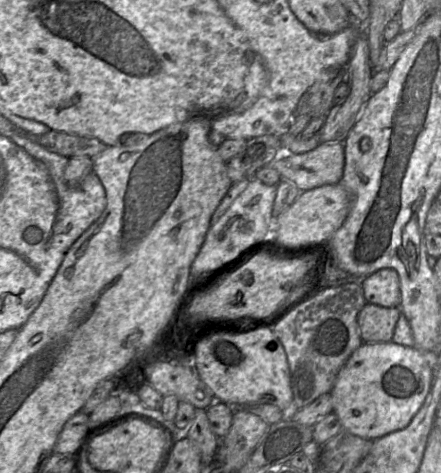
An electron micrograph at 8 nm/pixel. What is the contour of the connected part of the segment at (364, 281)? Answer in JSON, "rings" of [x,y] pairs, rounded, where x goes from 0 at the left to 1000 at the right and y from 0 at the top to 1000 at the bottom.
{"rings":[[[862,569],[821,588],[816,600],[832,641],[875,651],[907,649],[907,590],[893,569]]]}

